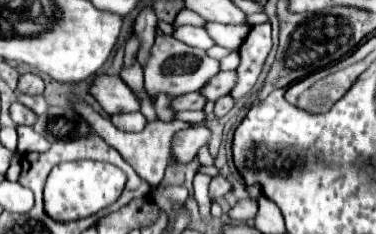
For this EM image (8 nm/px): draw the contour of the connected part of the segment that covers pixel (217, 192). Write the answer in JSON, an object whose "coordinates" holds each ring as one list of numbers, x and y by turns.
{"coordinates":[[215,176,215,178,211,180,211,184,209,184,209,198,211,198,211,200,219,200,219,198,223,198,229,190,231,190,231,184,229,184,225,178]]}

